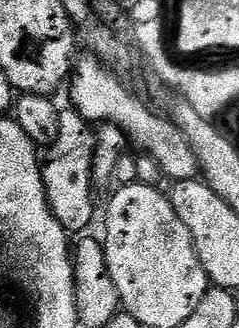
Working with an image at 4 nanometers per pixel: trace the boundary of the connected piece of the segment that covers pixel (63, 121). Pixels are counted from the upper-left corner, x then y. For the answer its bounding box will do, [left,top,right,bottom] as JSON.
[42,109,98,233]

